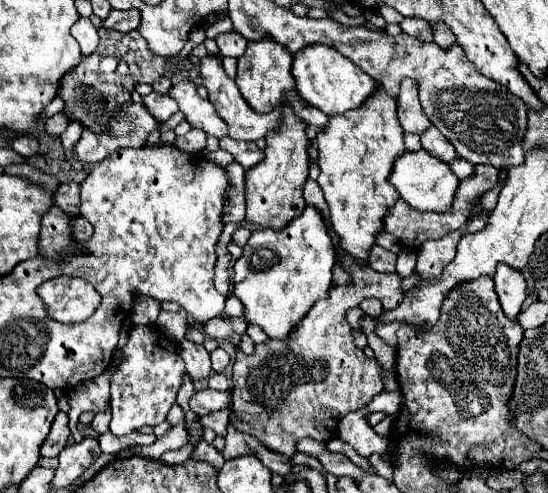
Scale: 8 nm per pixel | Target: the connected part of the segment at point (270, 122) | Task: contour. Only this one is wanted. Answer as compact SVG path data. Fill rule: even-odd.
M207 55L207 57L201 61L201 65L199 65L199 75L201 75L203 85L205 85L207 91L209 91L209 101L215 105L219 117L229 125L229 137L241 139L241 141L257 141L257 139L263 139L269 131L277 129L279 119L281 119L281 105L275 107L271 113L265 113L265 115L255 113L255 111L247 105L247 101L241 97L241 93L239 93L235 81L231 81L231 79L225 75L223 65L221 65L221 59Z

